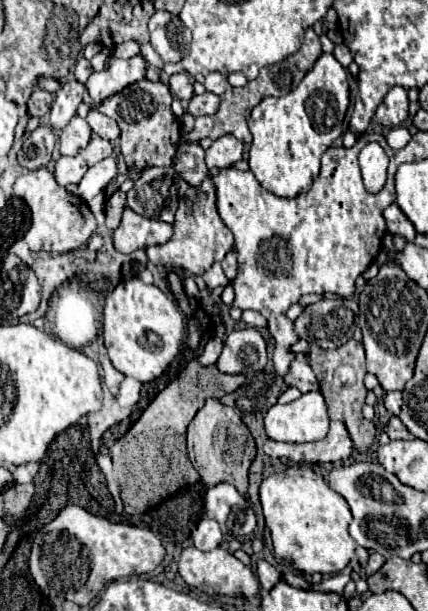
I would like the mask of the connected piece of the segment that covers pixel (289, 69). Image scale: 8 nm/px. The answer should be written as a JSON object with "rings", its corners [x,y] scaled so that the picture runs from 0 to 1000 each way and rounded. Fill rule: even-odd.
{"rings":[[[722,46],[713,52],[708,75],[703,75],[699,85],[675,92],[657,105],[619,108],[605,118],[605,128],[596,131],[605,151],[614,157],[661,157],[661,154],[675,154],[703,134],[703,128],[727,115],[727,108],[736,105],[736,98],[750,88],[755,85],[750,85],[745,59],[731,52],[731,46]]]}

